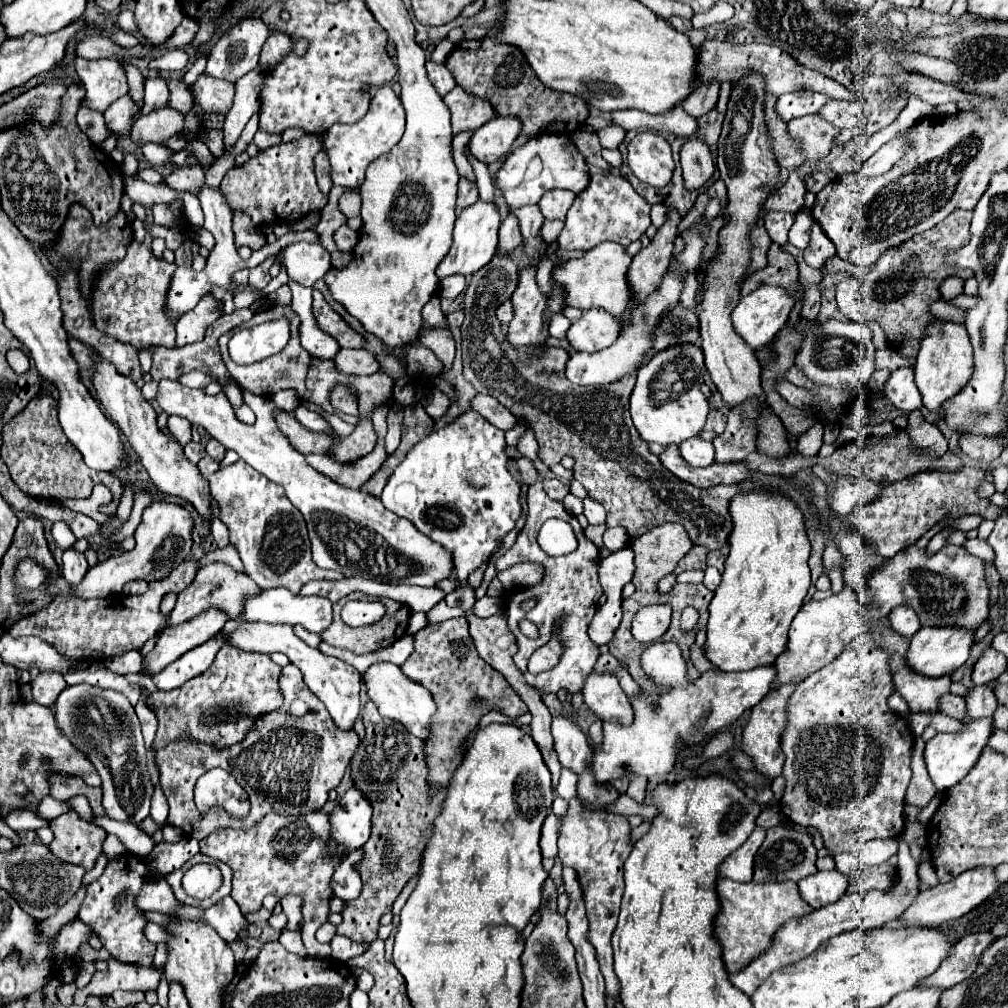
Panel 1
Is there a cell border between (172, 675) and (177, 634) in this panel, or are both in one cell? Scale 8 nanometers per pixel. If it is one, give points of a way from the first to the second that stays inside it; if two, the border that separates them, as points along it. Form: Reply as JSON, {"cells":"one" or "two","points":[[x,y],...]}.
{"cells":"two","points":[[152,678],[156,673],[160,673],[162,669],[180,659],[184,653],[204,643]]}

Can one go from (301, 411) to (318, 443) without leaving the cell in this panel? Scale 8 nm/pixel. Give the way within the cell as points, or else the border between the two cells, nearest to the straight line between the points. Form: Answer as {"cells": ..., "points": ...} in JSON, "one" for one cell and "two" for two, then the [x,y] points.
{"cells":"two","points":[[295,417],[300,423],[302,423],[302,425],[304,425],[304,427],[310,428],[313,432],[326,433]]}

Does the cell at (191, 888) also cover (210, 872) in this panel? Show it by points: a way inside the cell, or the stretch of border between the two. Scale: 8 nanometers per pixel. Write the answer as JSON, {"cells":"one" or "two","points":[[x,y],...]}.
{"cells":"one","points":[[202,880]]}

